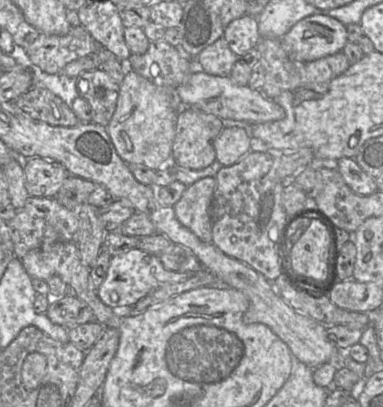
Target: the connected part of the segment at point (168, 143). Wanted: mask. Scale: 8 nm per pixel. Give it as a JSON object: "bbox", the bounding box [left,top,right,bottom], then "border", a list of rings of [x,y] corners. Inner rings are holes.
{"bbox":[106,70,177,170],"border":[[[127,70],[106,130],[117,154],[126,164],[143,164],[156,170],[172,158],[177,115],[165,90],[133,70]]]}

